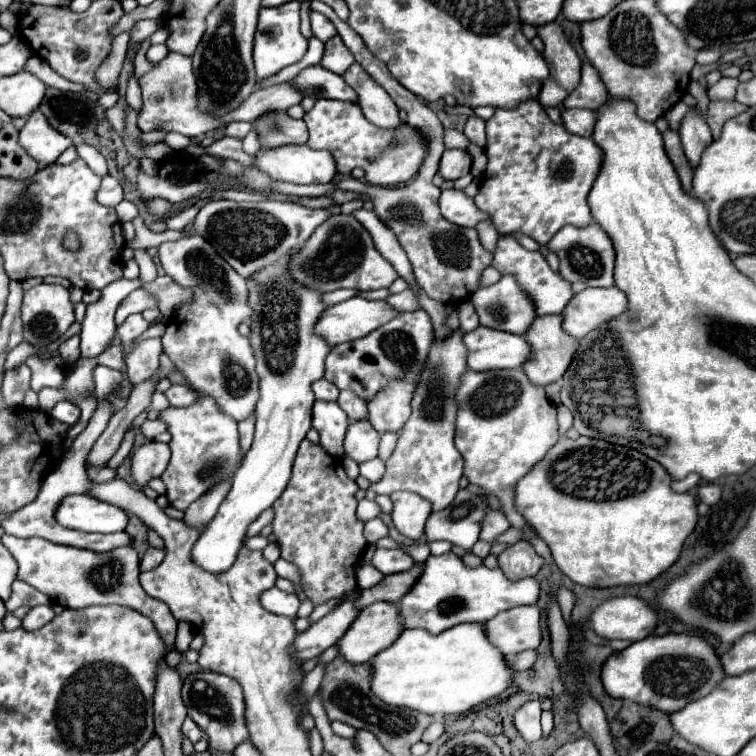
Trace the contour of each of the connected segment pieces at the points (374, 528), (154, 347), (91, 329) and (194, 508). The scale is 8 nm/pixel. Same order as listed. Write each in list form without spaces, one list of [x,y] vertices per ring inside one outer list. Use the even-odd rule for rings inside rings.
[[[374,518],[364,524],[364,536],[366,536],[368,544],[376,544],[380,538],[388,536],[388,526],[380,518]]]
[[[142,340],[138,344],[124,346],[124,362],[134,384],[148,380],[154,374],[154,370],[160,366],[158,364],[160,352],[162,352],[160,340]]]
[[[140,278],[114,280],[106,288],[100,290],[102,296],[98,302],[88,304],[86,316],[82,322],[82,332],[80,332],[80,338],[82,338],[80,350],[84,358],[98,356],[110,346],[110,342],[114,340],[114,332],[116,332],[114,312],[118,304],[140,286],[142,286]]]
[[[222,480],[222,484],[210,488],[210,492],[206,492],[204,496],[200,496],[196,502],[190,504],[190,508],[184,514],[184,522],[190,526],[208,524],[216,516],[216,510],[228,492],[230,492],[230,480]]]

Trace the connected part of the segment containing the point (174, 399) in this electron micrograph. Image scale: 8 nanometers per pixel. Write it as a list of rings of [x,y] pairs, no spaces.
[[[174,384],[166,392],[166,398],[170,400],[172,406],[192,406],[194,402],[198,402],[200,392],[194,392],[194,388],[184,386],[184,384]]]

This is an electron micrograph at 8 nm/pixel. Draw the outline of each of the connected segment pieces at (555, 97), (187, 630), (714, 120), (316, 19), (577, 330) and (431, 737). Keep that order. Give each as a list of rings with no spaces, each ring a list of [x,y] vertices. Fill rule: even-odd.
[[[556,22],[538,28],[538,36],[544,42],[544,58],[550,66],[550,78],[542,84],[538,102],[542,108],[558,108],[564,98],[580,84],[582,60],[578,58],[572,44],[562,34]]]
[[[180,622],[180,624],[178,624],[178,636],[176,636],[176,650],[178,650],[178,652],[186,652],[186,650],[188,650],[188,644],[190,644],[192,638],[194,638],[194,634],[196,634],[196,630],[194,630],[190,624]]]
[[[710,102],[708,106],[708,112],[706,112],[706,122],[712,130],[712,136],[714,140],[718,140],[720,132],[722,132],[722,126],[726,124],[726,120],[742,114],[746,110],[746,106],[742,106],[740,102]]]
[[[312,12],[310,20],[312,20],[312,32],[314,32],[314,36],[320,38],[322,42],[326,42],[326,40],[330,40],[330,38],[336,36],[336,28],[334,28],[334,24],[330,24],[330,20],[326,16],[322,16],[318,12]]]
[[[586,288],[562,312],[562,328],[574,338],[584,338],[598,324],[616,318],[626,308],[626,296],[616,288]]]
[[[436,718],[436,720],[430,724],[430,728],[426,728],[426,732],[422,734],[422,740],[430,744],[430,742],[438,740],[438,738],[442,736],[442,732],[444,732],[444,724],[442,724],[440,718]]]

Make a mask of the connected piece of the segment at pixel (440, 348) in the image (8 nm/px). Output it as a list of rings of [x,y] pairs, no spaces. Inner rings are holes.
[[[456,330],[444,342],[434,342],[420,378],[420,386],[412,398],[412,416],[402,428],[396,450],[386,462],[384,478],[372,484],[368,490],[386,496],[396,490],[408,490],[430,500],[434,510],[448,508],[448,504],[454,500],[458,492],[458,480],[464,470],[464,460],[454,446],[454,422],[456,422],[454,394],[460,384],[458,378],[464,372],[466,372],[466,346],[462,344],[462,332]]]

